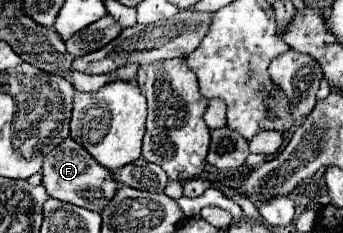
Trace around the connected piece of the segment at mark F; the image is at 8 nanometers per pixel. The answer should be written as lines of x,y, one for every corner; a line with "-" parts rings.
70,137
62,145
58,145
52,153
46,155
42,175
44,175
42,183
46,185
46,191
50,193
50,197
72,205
80,205
98,213
104,209
106,203
110,203
110,199
118,189
118,181
114,179
114,175
106,167
96,163
96,159
92,159
92,155

